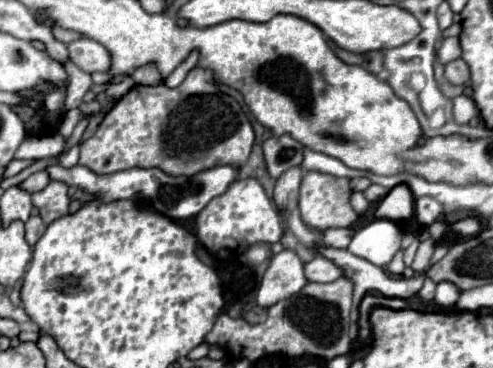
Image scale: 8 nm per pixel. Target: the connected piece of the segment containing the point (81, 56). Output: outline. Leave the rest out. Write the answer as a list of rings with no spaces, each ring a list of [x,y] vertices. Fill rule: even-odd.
[[[82,38],[68,44],[70,60],[84,72],[108,72],[112,58],[110,52],[96,40]]]

